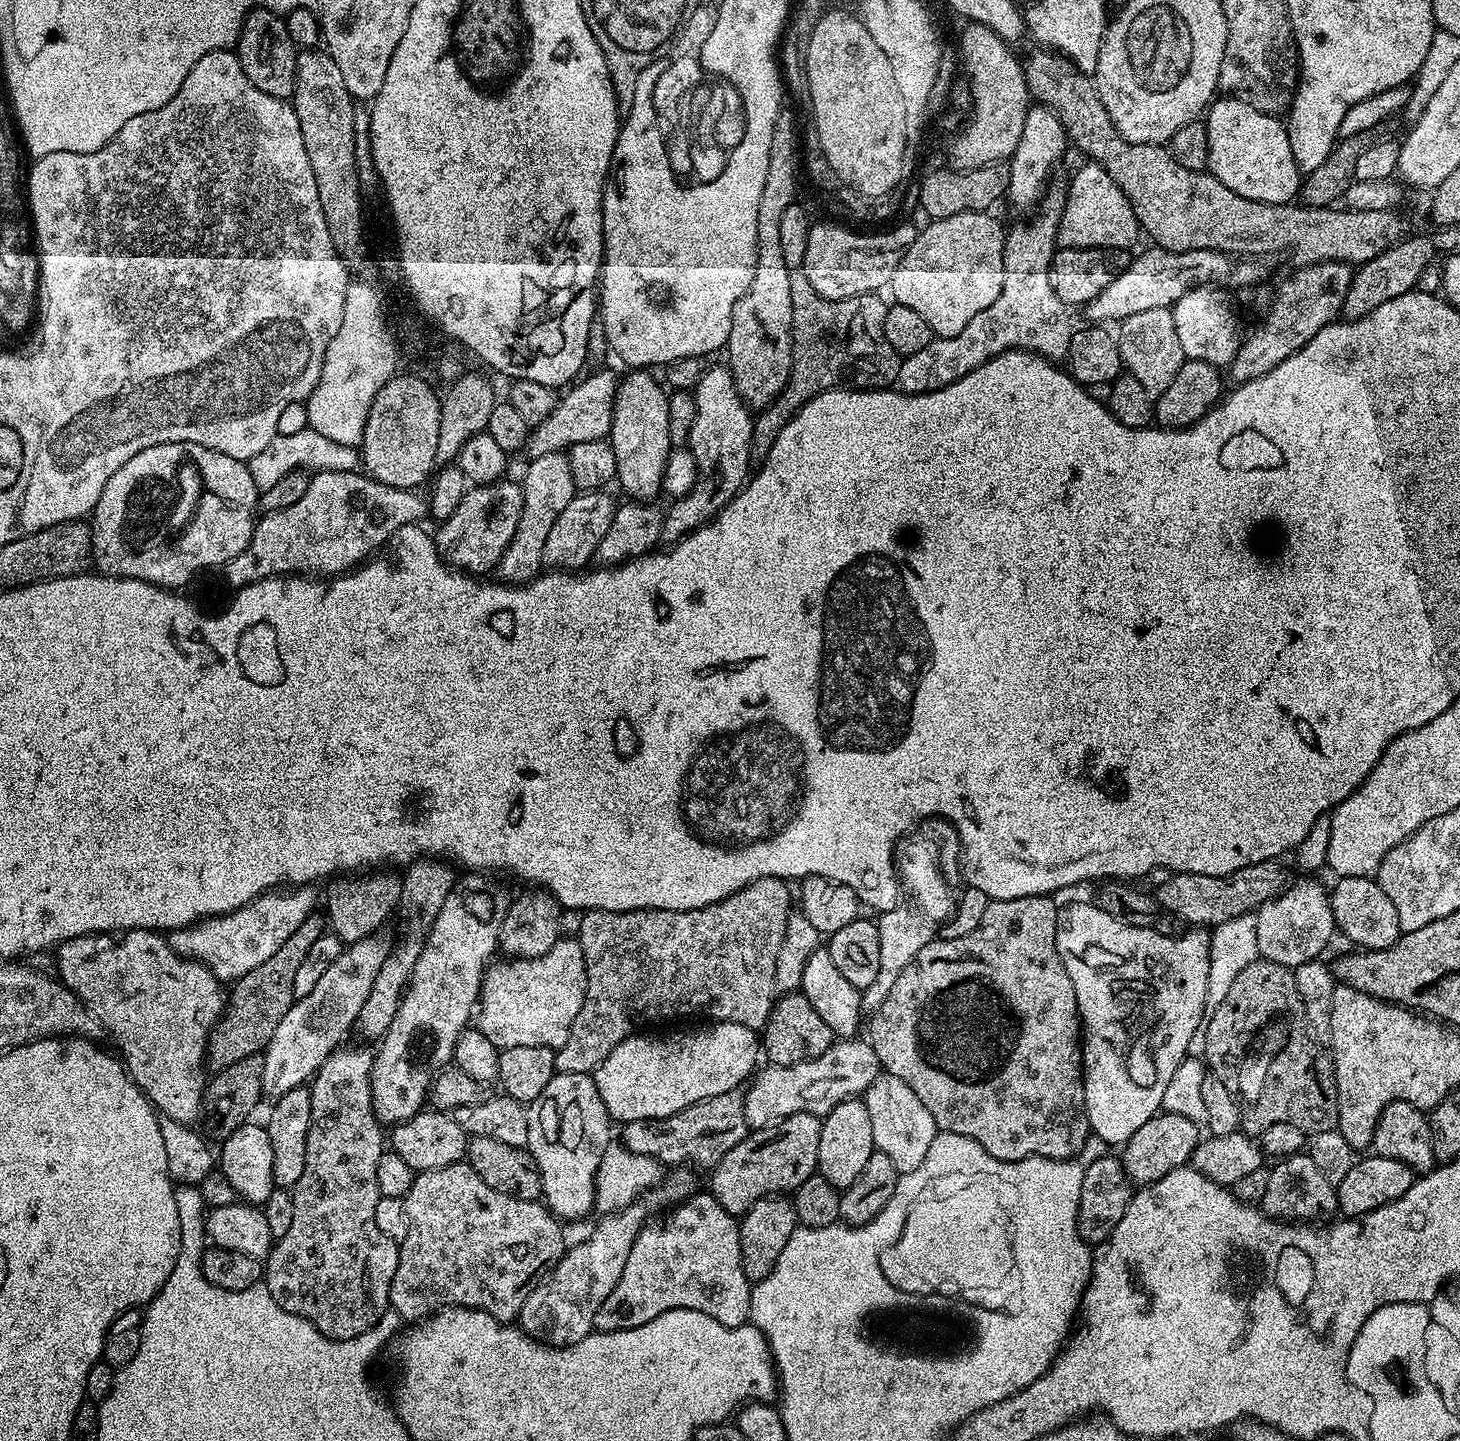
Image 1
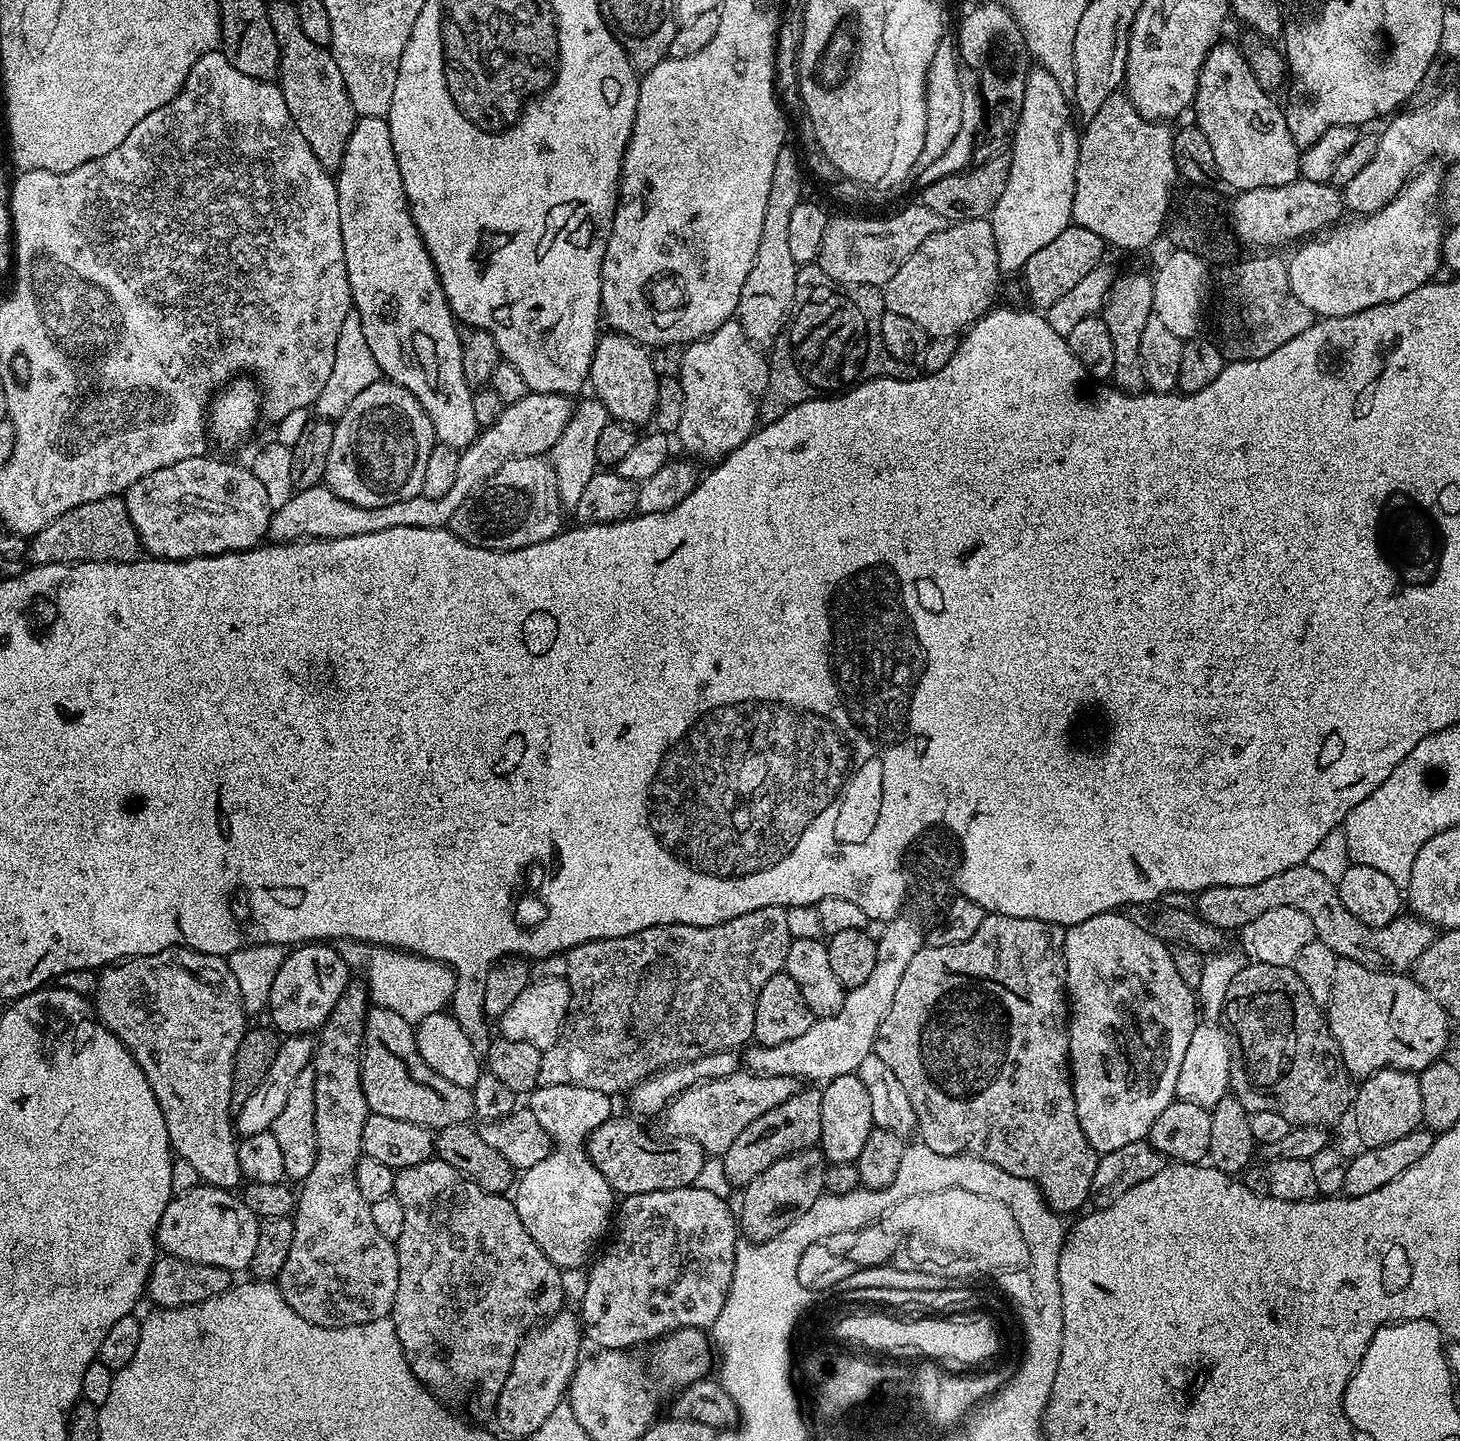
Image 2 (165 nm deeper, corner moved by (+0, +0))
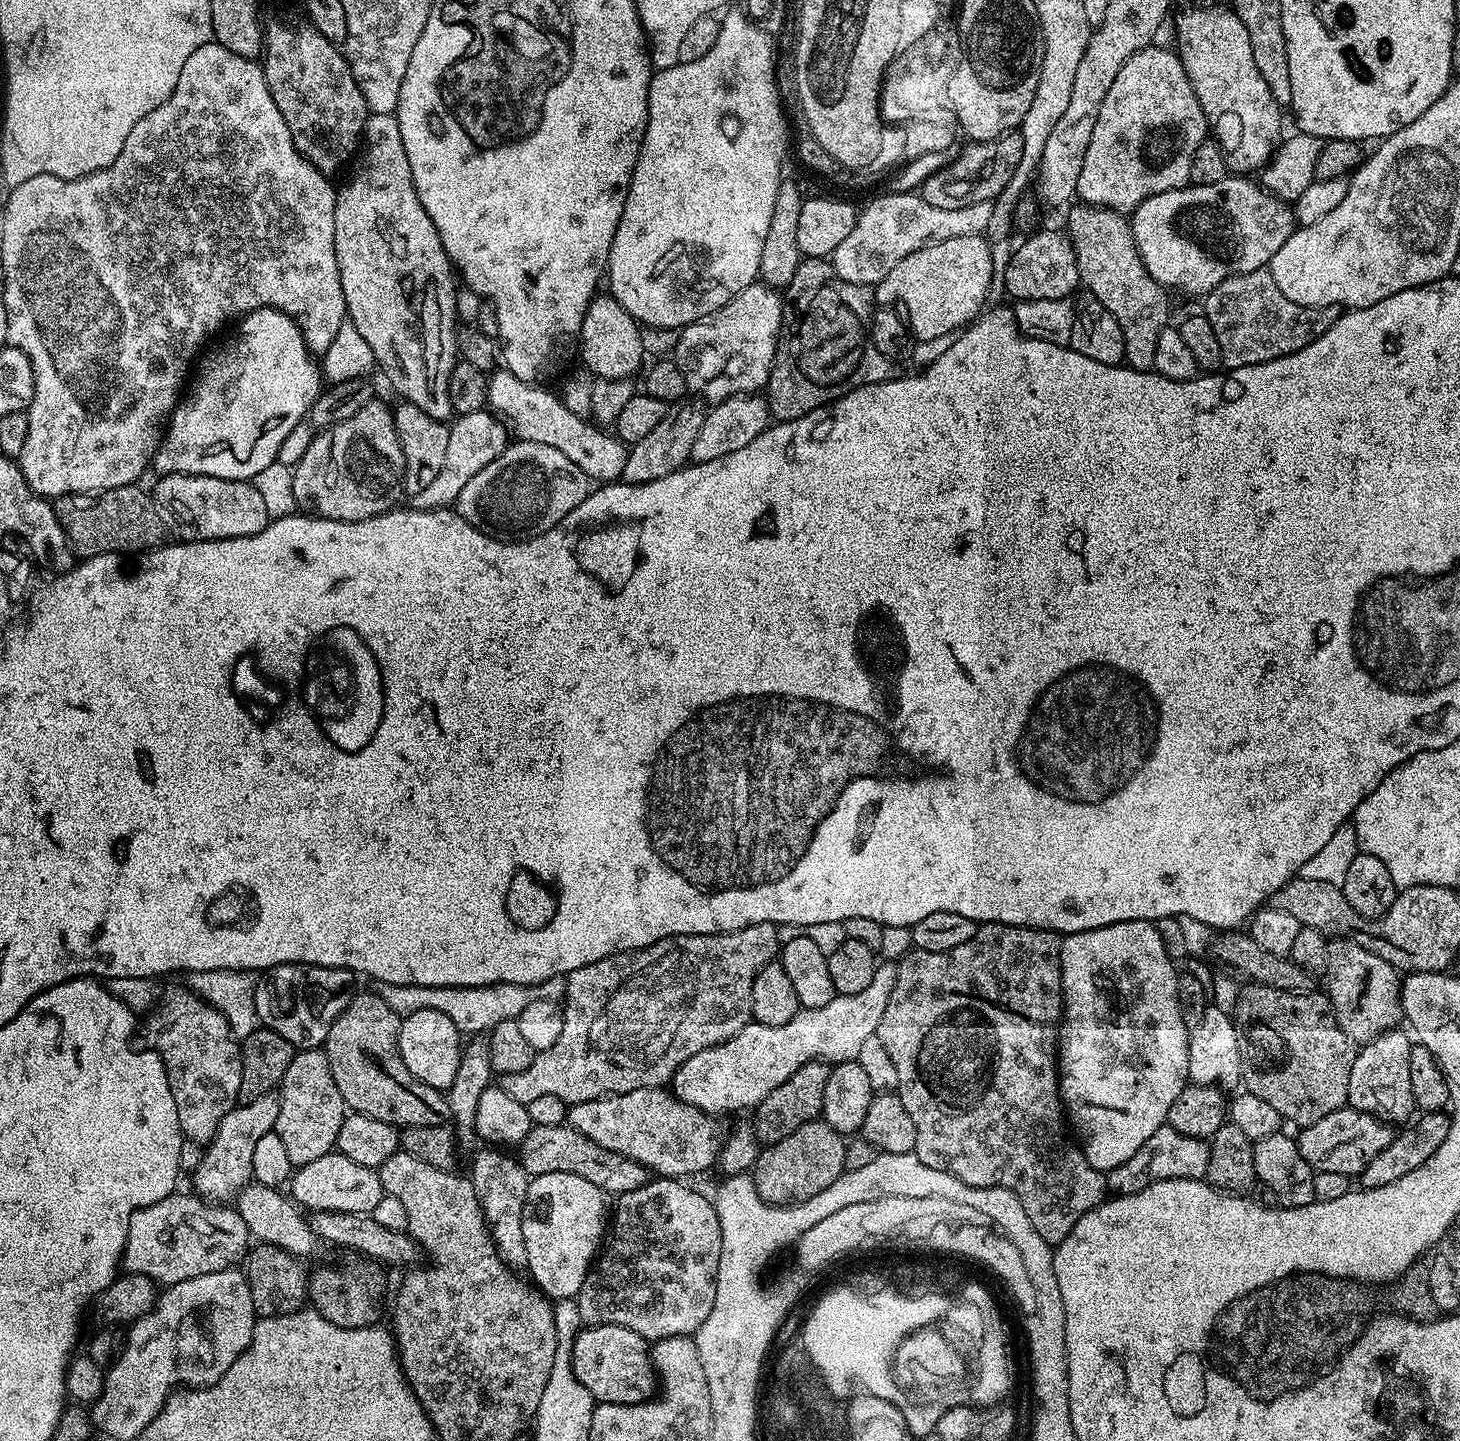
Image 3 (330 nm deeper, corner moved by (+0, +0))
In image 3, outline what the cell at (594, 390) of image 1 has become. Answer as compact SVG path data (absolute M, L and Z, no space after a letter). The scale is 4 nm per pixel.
M485 410L474 414L462 414L451 421L448 429L450 438L446 445L446 458L442 461L442 470L429 482L426 490L418 490L418 494L410 497L411 507L418 510L434 510L435 508L452 508L458 494L466 487L466 482L478 474L478 470L486 470L498 454L510 443L510 429L499 416Z

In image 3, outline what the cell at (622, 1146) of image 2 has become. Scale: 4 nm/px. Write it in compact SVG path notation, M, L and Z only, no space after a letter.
M567 1123L537 1124L529 1130L524 1141L518 1145L518 1159L529 1177L532 1178L575 1178L594 1182L601 1193L612 1192L613 1197L626 1194L630 1190L638 1190L647 1184L650 1173L638 1162L626 1158L622 1154L614 1154L614 1150L606 1150L598 1146L598 1142L590 1142L586 1134L574 1130Z

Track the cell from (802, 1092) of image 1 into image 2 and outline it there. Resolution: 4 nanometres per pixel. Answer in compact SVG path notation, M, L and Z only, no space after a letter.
M738 1070L726 1078L702 1080L686 1089L681 1096L675 1096L668 1103L668 1107L662 1113L665 1133L668 1136L685 1136L698 1142L698 1146L702 1146L709 1157L723 1157L724 1152L730 1150L734 1138L738 1138L738 1134L742 1134L742 1130L746 1130L746 1126L750 1126L750 1122L762 1118L762 1114L766 1114L766 1110L774 1110L774 1106L786 1102L786 1098L799 1092L801 1087L801 1081L794 1076L758 1076L755 1072L747 1070Z

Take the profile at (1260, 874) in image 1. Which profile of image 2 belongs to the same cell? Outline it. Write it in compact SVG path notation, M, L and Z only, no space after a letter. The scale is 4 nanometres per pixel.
M1305 862L1282 874L1274 874L1274 878L1254 882L1254 886L1208 888L1195 897L1194 911L1210 926L1221 930L1239 930L1254 922L1254 918L1266 914L1266 910L1278 910L1278 906L1294 906L1294 910L1302 910L1302 914L1310 918L1315 939L1325 943L1339 959L1358 962L1358 966L1379 972L1407 973L1432 944L1433 925L1415 914L1401 914L1386 922L1386 926L1366 926L1364 922L1358 922L1358 918L1354 918L1346 906L1342 906L1342 898L1336 886L1337 881L1310 870Z

